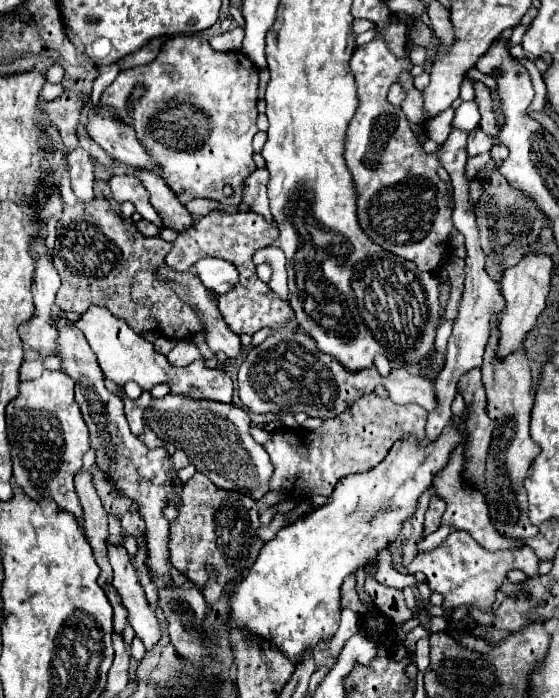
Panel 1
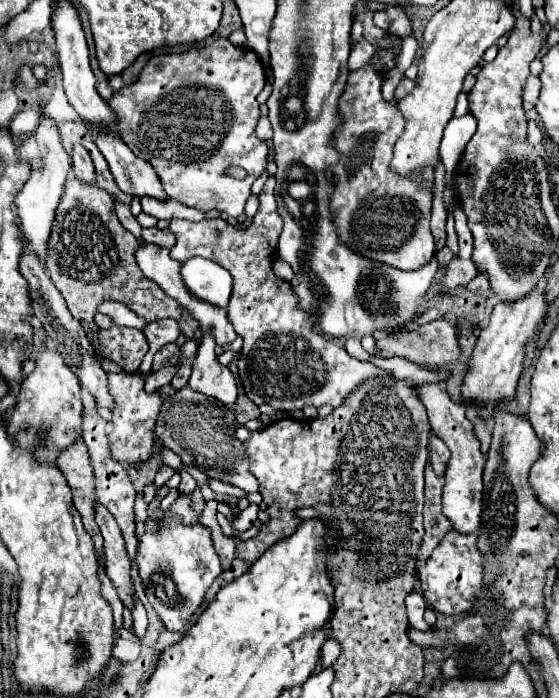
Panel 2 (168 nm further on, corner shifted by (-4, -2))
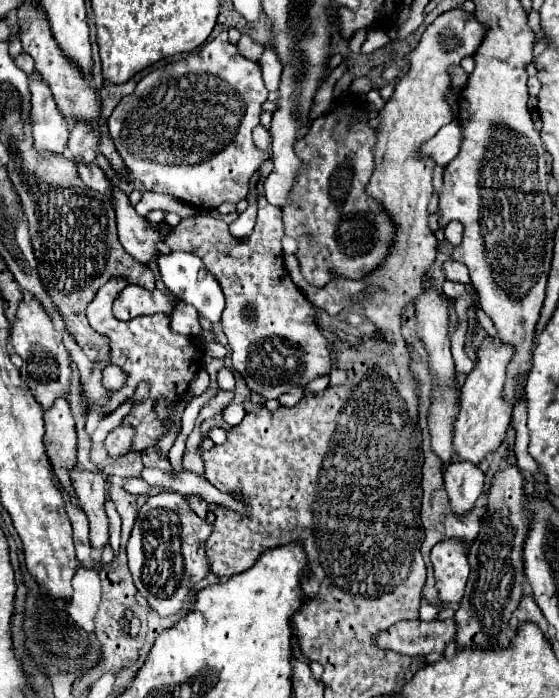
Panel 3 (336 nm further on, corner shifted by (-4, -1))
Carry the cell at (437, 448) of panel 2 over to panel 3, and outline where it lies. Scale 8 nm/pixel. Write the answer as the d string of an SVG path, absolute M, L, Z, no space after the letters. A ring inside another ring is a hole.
M452 459L444 467L444 489L454 513L466 513L482 493L484 473L470 461Z

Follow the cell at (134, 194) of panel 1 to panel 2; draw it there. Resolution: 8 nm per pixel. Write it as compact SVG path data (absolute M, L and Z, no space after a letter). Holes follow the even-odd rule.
M142 196L140 198L140 204L142 204L142 212L154 216L154 218L166 218L166 220L172 220L172 218L182 218L182 220L204 220L206 214L196 210L196 208L188 208L184 206L182 202L176 202L172 198L166 198L166 200L158 200L158 198L148 198L148 196Z

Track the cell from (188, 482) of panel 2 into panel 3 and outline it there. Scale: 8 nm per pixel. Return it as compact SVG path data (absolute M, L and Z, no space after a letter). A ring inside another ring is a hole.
M162 491L148 497L148 501L142 505L126 545L128 567L136 589L160 617L180 613L190 589L210 573L206 541L212 529L214 527L208 519L200 519L190 509L188 497L182 493Z

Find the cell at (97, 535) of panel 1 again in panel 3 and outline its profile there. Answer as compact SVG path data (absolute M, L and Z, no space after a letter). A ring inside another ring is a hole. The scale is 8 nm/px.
M66 399L56 401L48 413L44 413L46 421L46 435L44 445L48 457L54 465L54 473L62 485L62 489L70 495L74 507L80 507L78 495L72 489L70 473L76 469L76 425L74 415Z

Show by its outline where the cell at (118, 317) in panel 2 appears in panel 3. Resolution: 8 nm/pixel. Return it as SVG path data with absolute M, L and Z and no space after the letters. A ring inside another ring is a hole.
M122 277L110 279L106 285L102 285L98 289L98 293L96 293L94 301L88 305L86 313L88 313L90 325L100 335L106 335L110 339L112 359L108 363L126 369L126 373L130 375L128 385L124 385L124 389L120 389L120 393L108 393L100 385L102 369L108 363L94 363L90 383L82 389L82 393L86 395L86 403L84 403L86 407L96 403L102 407L102 413L106 413L106 411L114 411L126 399L132 399L134 389L140 381L148 381L150 383L150 397L144 403L136 403L134 409L130 411L130 415L124 419L130 425L136 425L136 451L144 451L152 445L152 437L156 437L156 433L160 433L160 425L156 425L156 417L152 417L152 401L160 401L160 397L168 397L168 401L178 403L180 393L184 393L184 389L188 389L188 383L200 371L204 355L200 349L196 349L196 343L190 337L178 335L170 329L170 317L164 313L144 315L144 317L130 319L130 321L118 321L113 315L112 306L120 291L127 285L128 281L122 281Z

